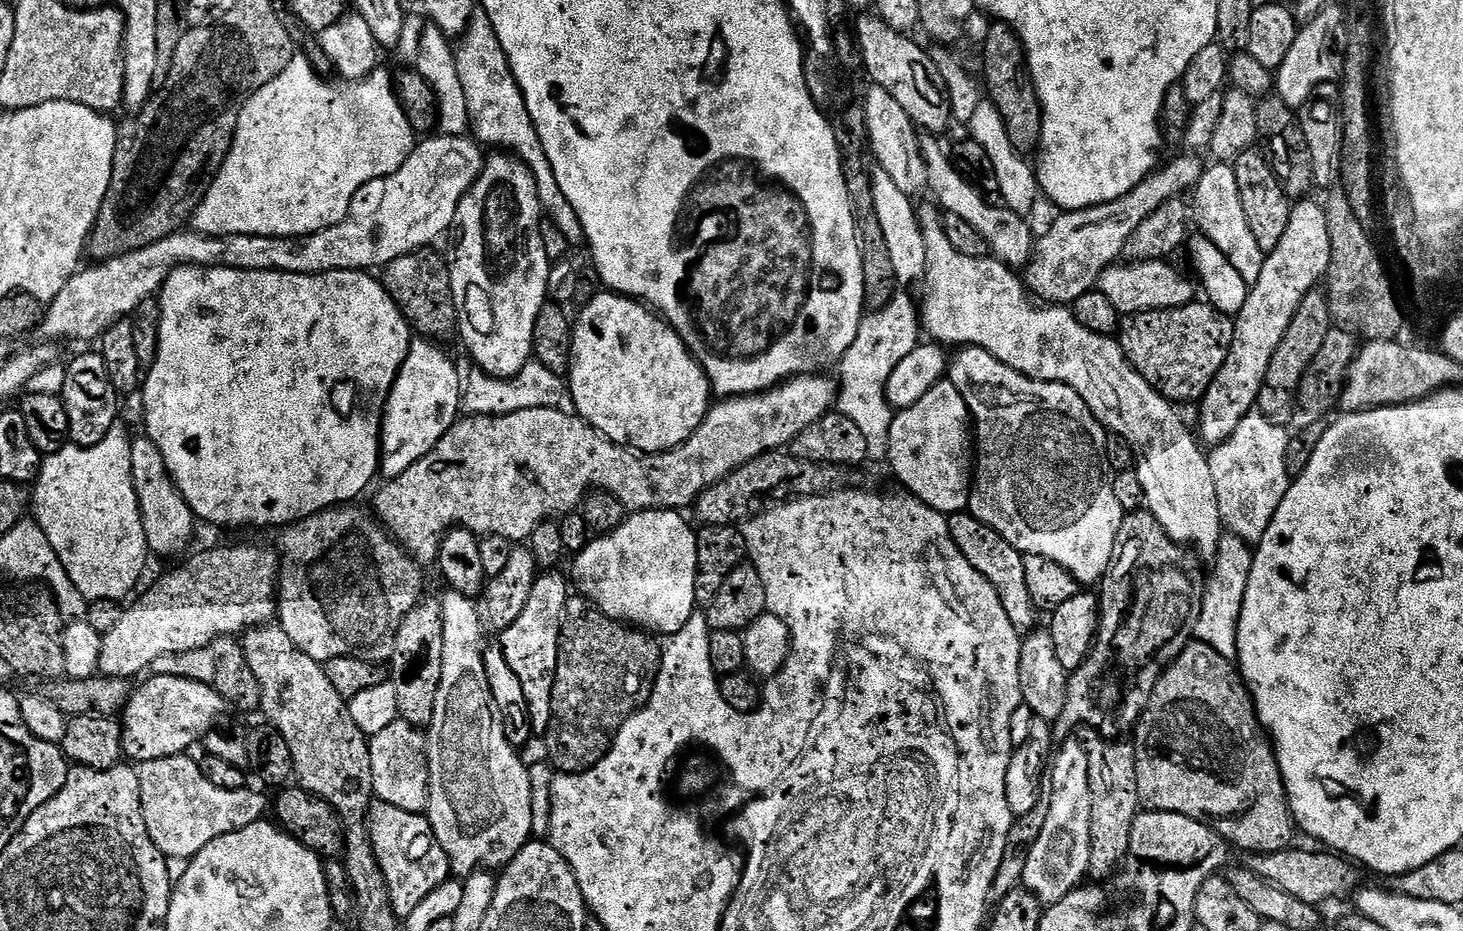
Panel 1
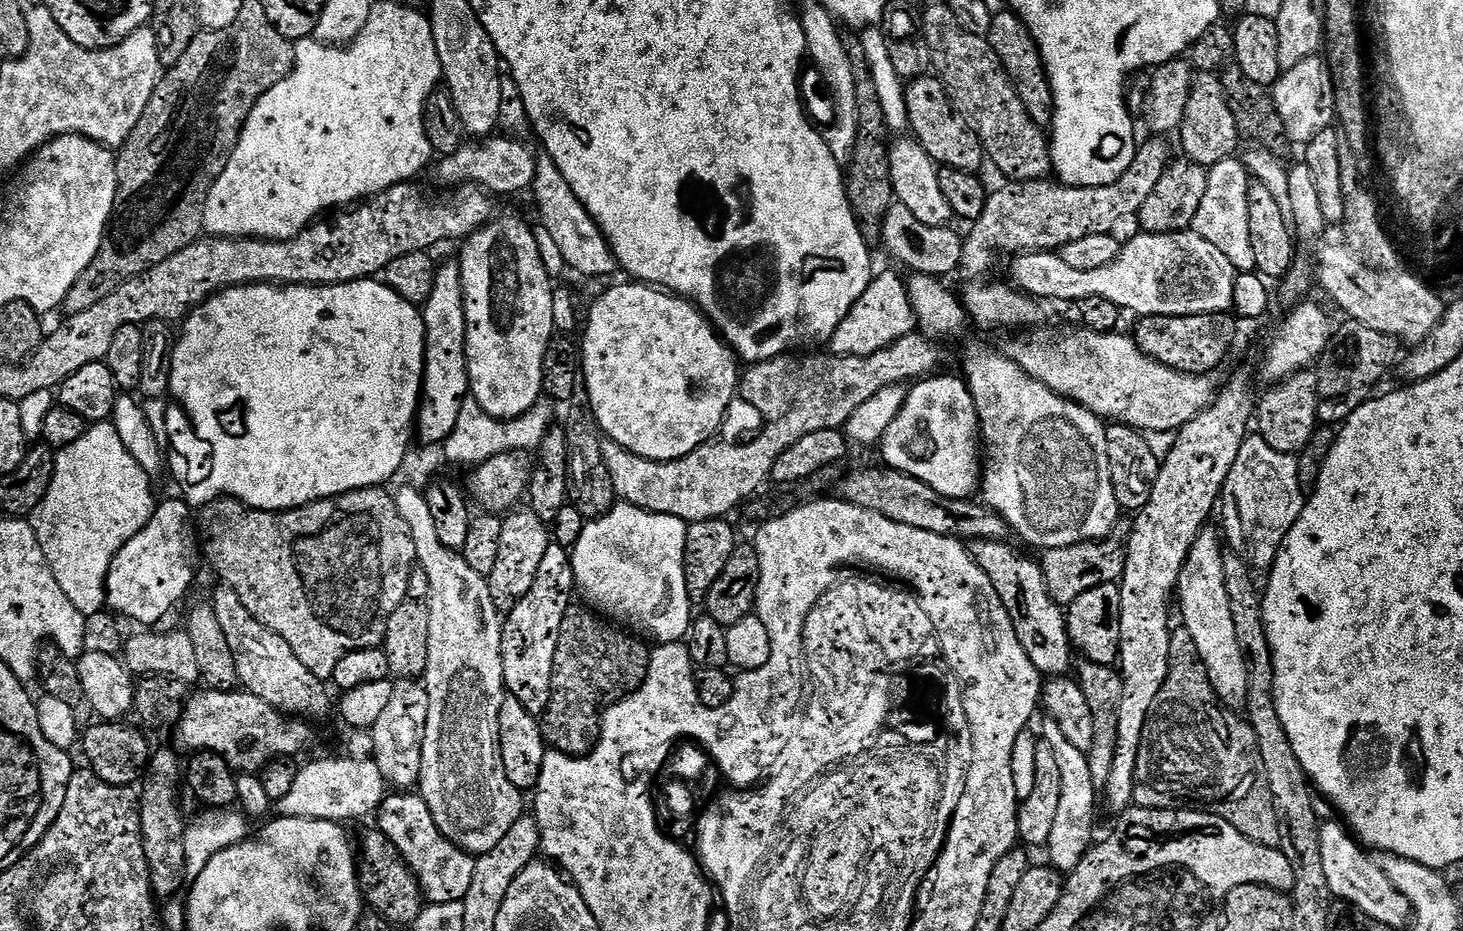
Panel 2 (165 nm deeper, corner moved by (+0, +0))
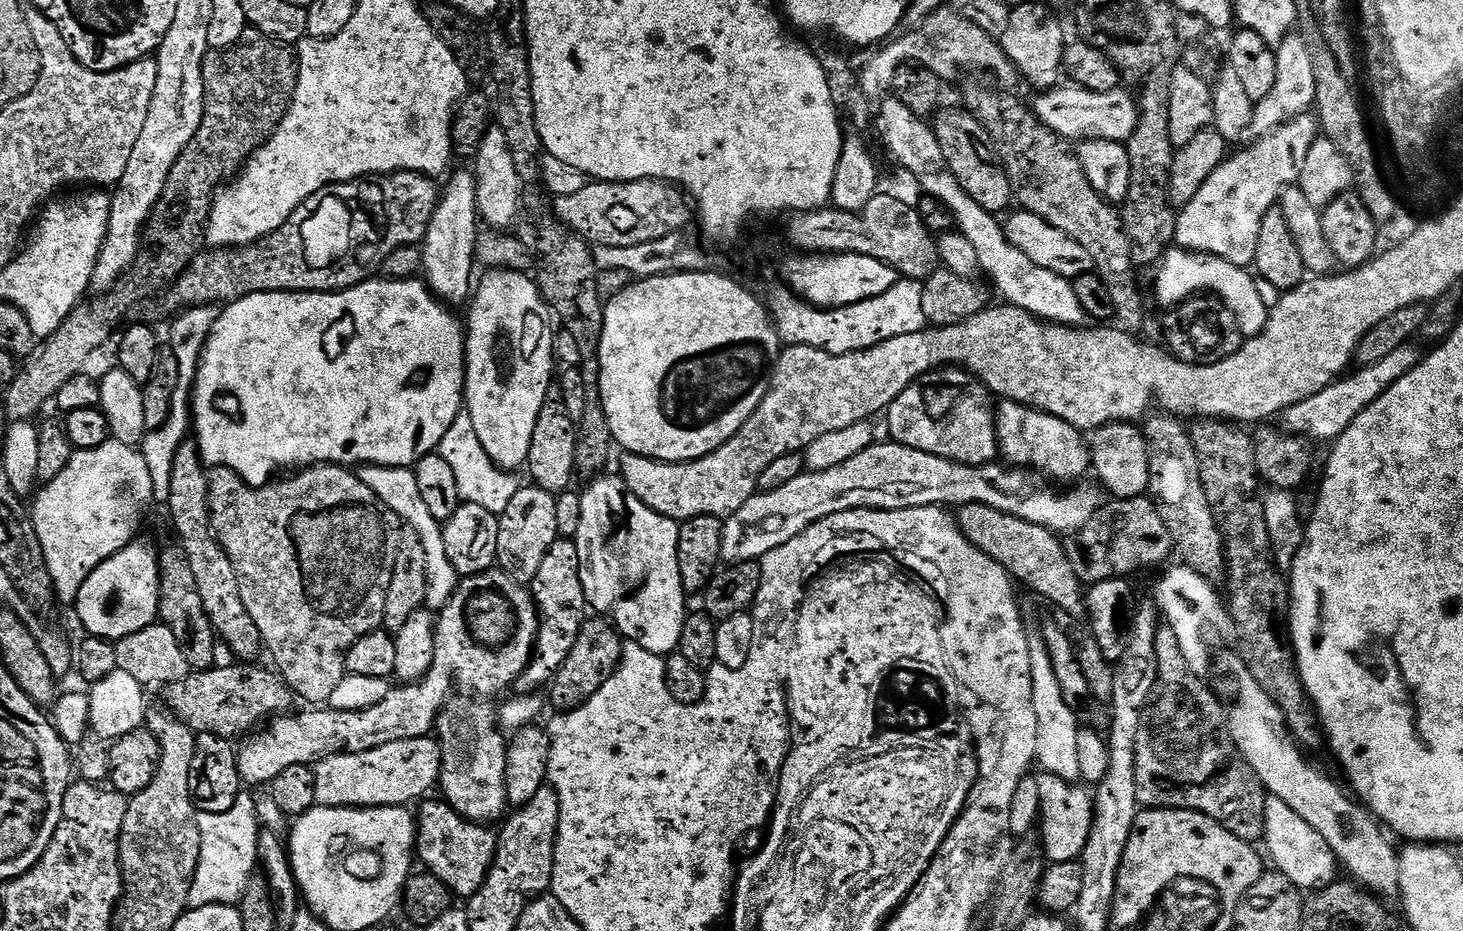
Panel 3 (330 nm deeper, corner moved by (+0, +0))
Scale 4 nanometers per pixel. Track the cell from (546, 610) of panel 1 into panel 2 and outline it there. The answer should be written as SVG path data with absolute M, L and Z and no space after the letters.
M549 543L542 563L538 565L534 586L530 586L530 594L526 594L526 598L522 598L522 602L507 613L502 624L504 687L507 695L518 699L533 714L543 713L552 697L552 671L558 634L562 630L562 618L573 603L575 587L571 551L558 543Z

